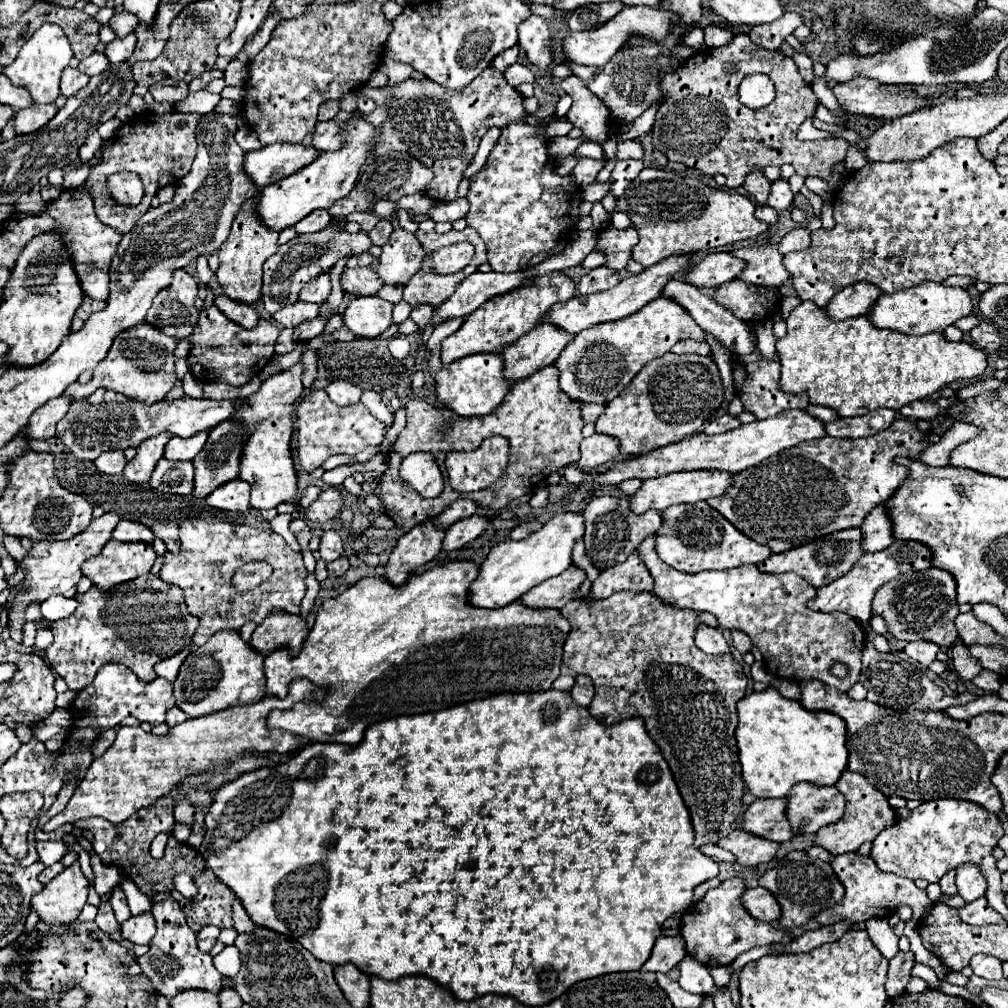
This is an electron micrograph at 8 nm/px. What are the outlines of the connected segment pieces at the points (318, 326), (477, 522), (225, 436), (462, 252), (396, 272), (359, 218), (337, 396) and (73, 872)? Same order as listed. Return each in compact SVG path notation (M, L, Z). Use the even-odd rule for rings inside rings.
M312 319L312 321L304 321L304 323L300 323L296 329L298 329L298 333L300 333L300 339L302 341L308 341L308 339L314 339L314 337L318 337L320 333L322 333L322 329L324 329L324 323L326 323L328 319Z
M470 515L464 517L460 521L456 521L454 525L450 525L446 529L446 537L444 537L444 551L452 551L452 549L460 549L466 543L474 541L486 527L488 527L490 519L482 517L482 515Z
M226 419L222 423L218 423L216 427L210 429L210 437L204 445L204 449L200 451L200 455L196 455L196 459L192 461L194 463L194 469L196 469L196 477L194 477L194 495L196 497L206 497L210 495L218 485L230 481L230 479L236 479L238 477L238 471L240 471L240 459L242 459L242 449L244 449L244 443L248 439L248 427L244 427L244 423L238 423L238 421L232 421L232 419Z
M458 243L432 253L432 267L438 273L456 273L464 269L474 255L470 243Z
M396 229L382 249L380 267L376 269L376 273L386 285L406 285L410 277L420 271L424 249L412 233Z
M352 213L352 215L348 215L348 221L356 221L356 223L360 223L362 231L370 233L370 231L376 227L376 223L380 221L380 217L374 215L374 213Z
M332 381L328 387L326 387L326 393L330 395L330 399L336 403L336 405L354 405L360 401L360 395L362 395L362 389L358 389L356 385L348 383L348 381Z
M76 861L70 867L66 867L60 875L56 875L48 885L44 885L40 893L32 897L32 907L46 923L72 923L78 917L80 909L84 907L86 897L88 897L88 879L80 871L80 863Z

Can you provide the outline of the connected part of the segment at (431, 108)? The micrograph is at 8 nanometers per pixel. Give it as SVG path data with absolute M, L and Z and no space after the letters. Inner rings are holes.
M492 67L484 69L462 91L450 91L428 79L408 79L392 91L398 99L390 105L388 119L382 123L382 133L376 141L380 151L408 151L420 163L434 171L434 179L426 195L434 201L454 201L458 197L458 183L472 163L482 135L490 127L506 129L512 121L526 121L528 113L522 107L524 97L508 85L502 73Z

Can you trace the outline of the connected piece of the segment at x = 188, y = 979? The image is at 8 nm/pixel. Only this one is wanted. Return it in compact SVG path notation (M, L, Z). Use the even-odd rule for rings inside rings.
M164 899L160 903L152 903L152 915L156 919L156 935L150 941L150 951L142 957L138 957L138 965L142 967L144 975L152 981L154 989L168 999L178 995L186 989L210 989L220 991L220 979L222 975L216 971L212 963L212 955L202 953L196 945L196 933L188 927L186 915L178 901Z

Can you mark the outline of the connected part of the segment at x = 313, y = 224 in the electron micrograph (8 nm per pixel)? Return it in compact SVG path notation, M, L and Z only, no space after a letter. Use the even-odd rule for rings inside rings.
M316 209L310 215L306 215L304 219L300 219L300 223L294 225L294 229L298 233L312 233L312 231L320 231L330 223L330 213L326 209Z

